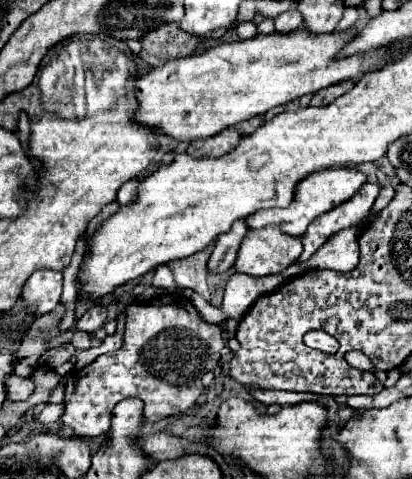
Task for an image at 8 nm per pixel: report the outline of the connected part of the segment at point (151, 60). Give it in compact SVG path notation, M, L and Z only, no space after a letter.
M160 24L140 38L140 60L150 66L162 66L166 60L194 54L196 40L198 38L194 34L182 32L178 24Z

